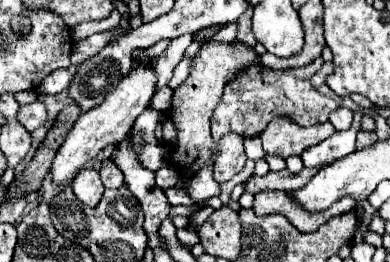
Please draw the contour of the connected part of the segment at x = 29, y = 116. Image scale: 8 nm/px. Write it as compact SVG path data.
M32 102L32 104L20 106L16 118L18 118L18 122L20 122L28 132L32 132L32 130L44 126L44 122L46 122L46 108L44 108L40 102Z

